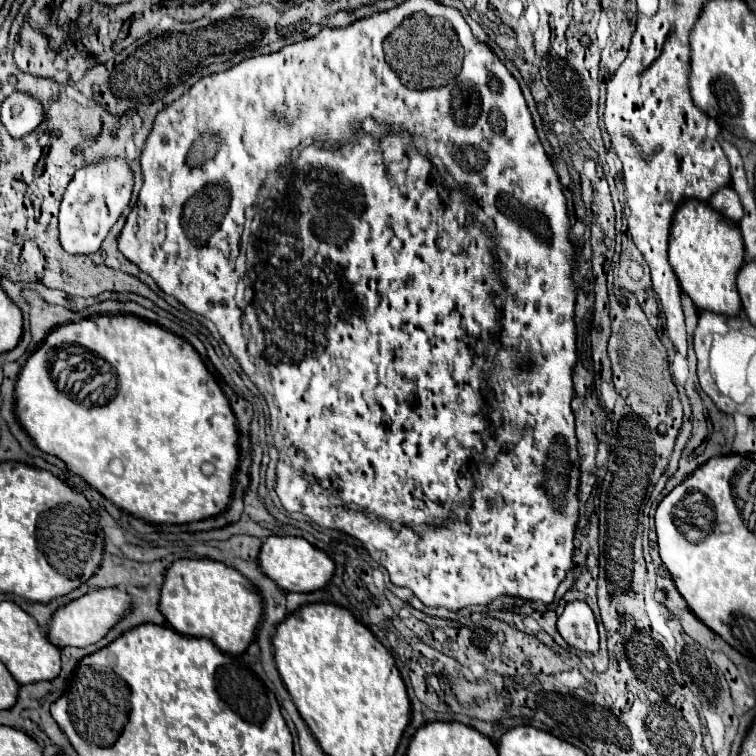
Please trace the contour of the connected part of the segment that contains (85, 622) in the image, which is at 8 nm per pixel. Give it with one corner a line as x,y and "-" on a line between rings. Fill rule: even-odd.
96,589
86,593
80,599
70,601
68,605
60,607
58,611
54,611
52,619
50,619
50,631
48,631
48,639
52,645
56,647
88,647
92,643
98,643
108,629
124,615
128,613
130,607
130,599
126,595
126,591
120,589

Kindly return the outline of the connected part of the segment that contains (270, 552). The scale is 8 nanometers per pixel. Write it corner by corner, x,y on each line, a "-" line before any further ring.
270,535
260,547
258,565
262,573
270,577
280,589
298,591
298,593
310,593
310,591
322,589
334,573
334,561
326,553
312,547
304,537

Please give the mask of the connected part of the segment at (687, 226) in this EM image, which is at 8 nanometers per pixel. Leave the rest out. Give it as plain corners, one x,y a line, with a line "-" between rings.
684,201
676,209
672,221
668,259
682,291
694,301
698,309
722,315
738,315
740,297
736,291
736,273
744,263
744,245
740,229
734,221
726,221
704,201

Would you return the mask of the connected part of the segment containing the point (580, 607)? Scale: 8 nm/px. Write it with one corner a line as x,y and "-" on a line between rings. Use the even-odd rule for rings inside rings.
572,601
558,617
558,631
564,641
584,653
598,653
600,639
592,609
584,601

